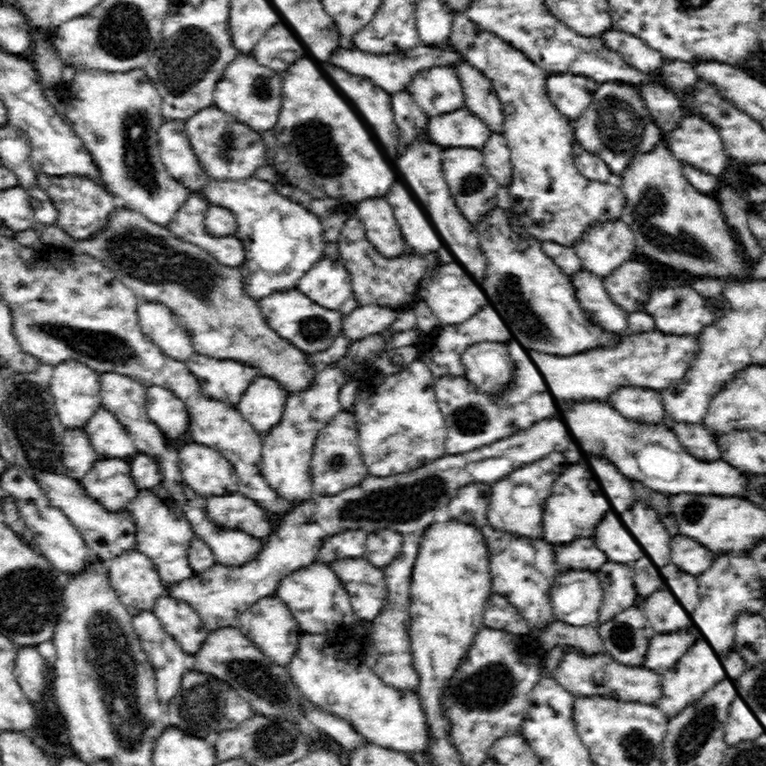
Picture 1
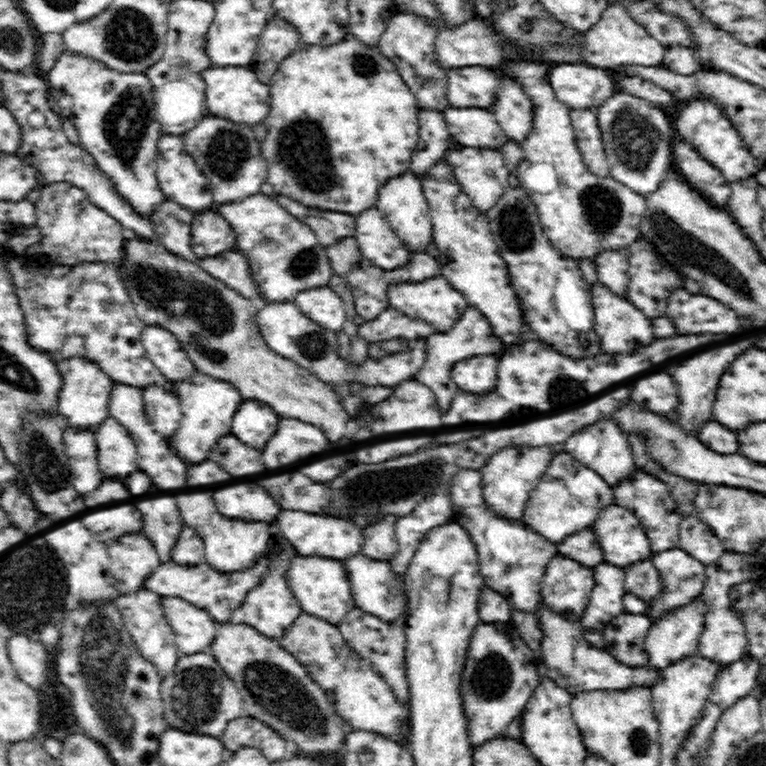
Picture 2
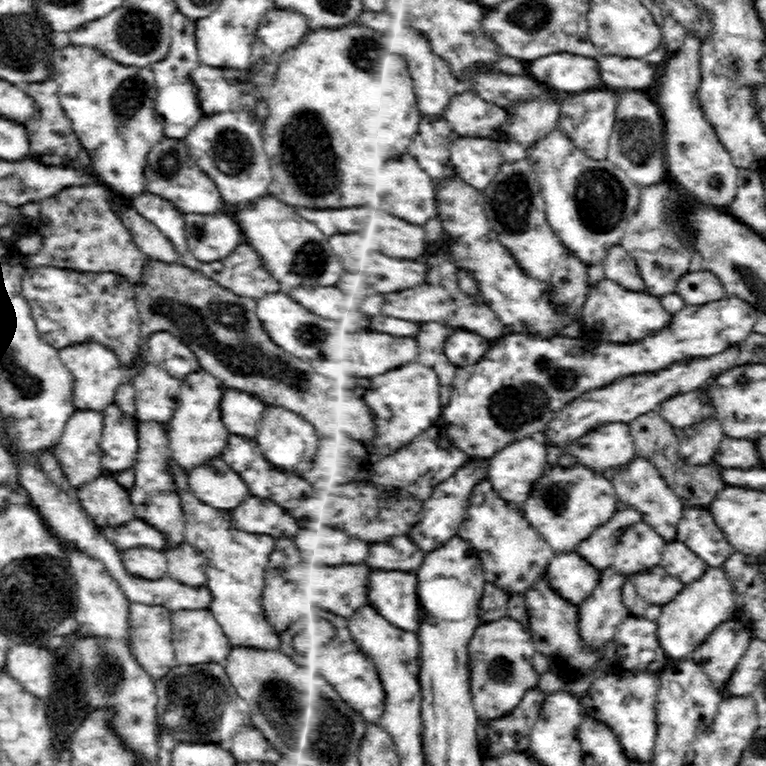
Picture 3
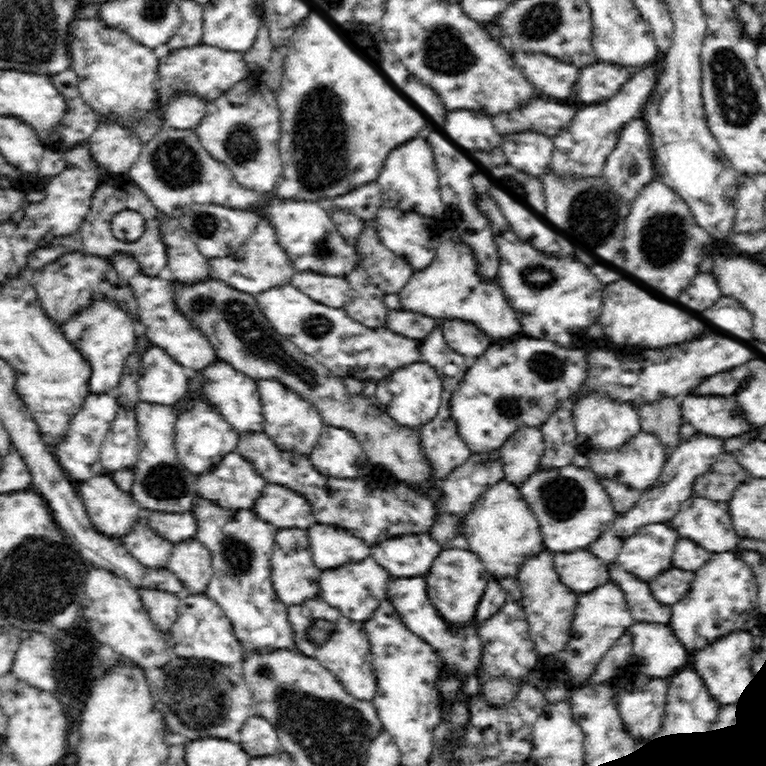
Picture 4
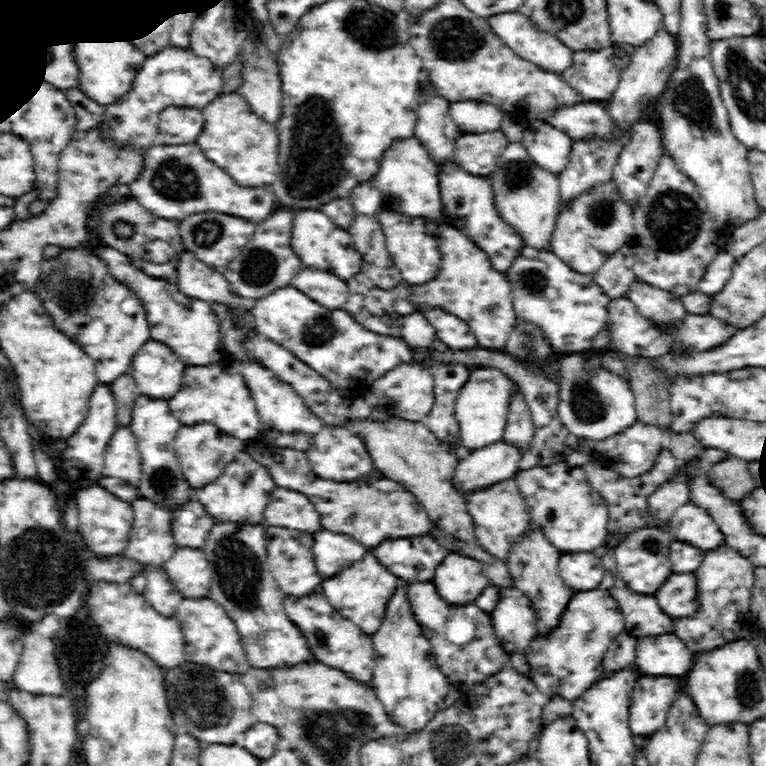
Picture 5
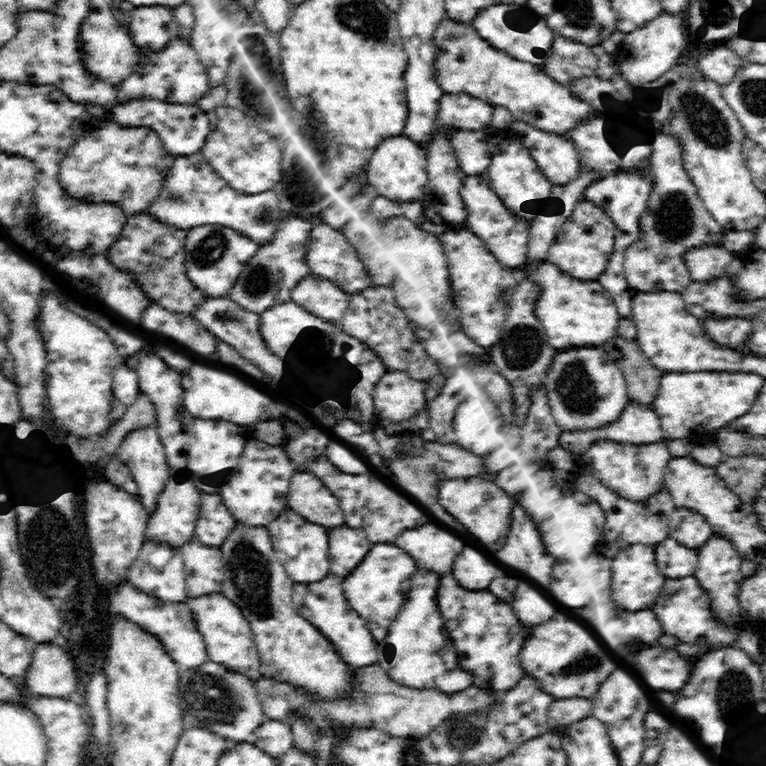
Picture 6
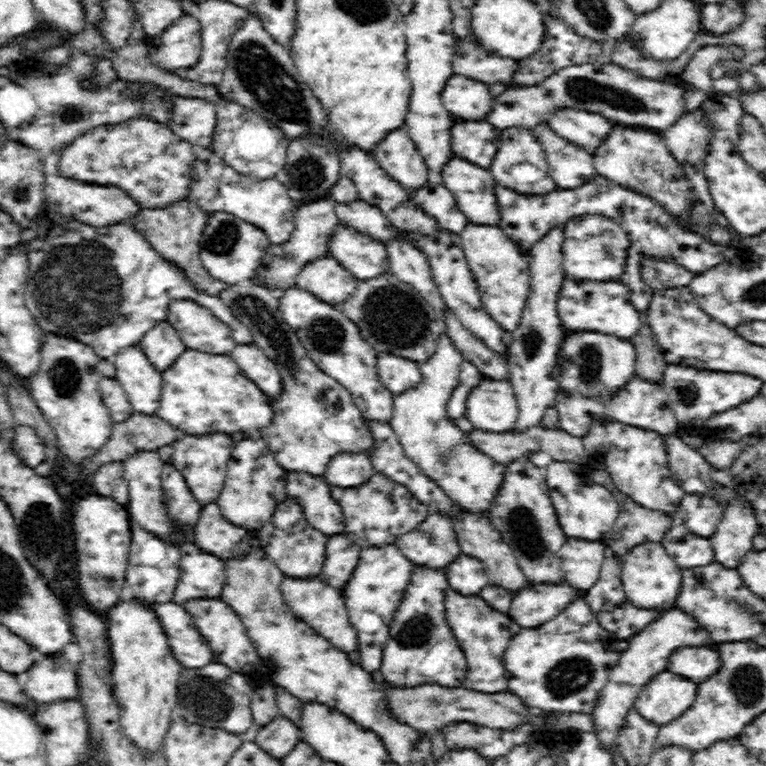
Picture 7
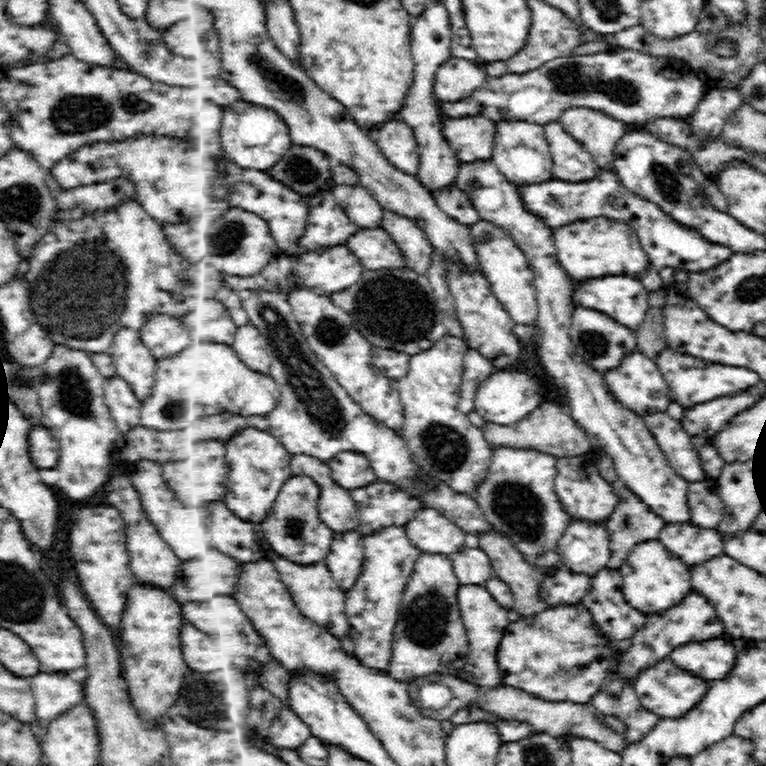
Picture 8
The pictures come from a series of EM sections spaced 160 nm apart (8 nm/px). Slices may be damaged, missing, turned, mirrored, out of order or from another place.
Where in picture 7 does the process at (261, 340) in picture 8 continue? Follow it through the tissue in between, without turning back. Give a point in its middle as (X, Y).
(254, 363)

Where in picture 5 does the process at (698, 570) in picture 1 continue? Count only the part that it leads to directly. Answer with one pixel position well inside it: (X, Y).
(690, 524)

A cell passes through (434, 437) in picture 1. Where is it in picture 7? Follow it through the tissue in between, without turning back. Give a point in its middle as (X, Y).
(399, 374)

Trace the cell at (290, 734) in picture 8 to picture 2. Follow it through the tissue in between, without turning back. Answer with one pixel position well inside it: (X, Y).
(240, 734)

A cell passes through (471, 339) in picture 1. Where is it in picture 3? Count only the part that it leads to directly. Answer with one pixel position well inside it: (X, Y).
(431, 340)

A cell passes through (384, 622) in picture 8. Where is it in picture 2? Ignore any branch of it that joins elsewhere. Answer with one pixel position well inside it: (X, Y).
(321, 584)

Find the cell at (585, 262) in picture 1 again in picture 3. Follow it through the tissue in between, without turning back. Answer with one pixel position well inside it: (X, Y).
(618, 265)

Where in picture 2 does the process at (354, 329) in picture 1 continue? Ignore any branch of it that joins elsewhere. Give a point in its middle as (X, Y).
(391, 323)

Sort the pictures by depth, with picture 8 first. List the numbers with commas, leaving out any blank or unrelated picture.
8, 7, 6, 5, 4, 3, 2, 1

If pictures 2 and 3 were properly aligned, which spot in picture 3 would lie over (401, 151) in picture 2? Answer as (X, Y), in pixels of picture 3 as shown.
(400, 142)

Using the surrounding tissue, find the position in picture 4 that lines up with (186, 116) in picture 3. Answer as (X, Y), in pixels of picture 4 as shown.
(193, 102)

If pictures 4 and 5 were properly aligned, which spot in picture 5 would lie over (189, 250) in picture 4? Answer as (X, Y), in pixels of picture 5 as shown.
(186, 254)

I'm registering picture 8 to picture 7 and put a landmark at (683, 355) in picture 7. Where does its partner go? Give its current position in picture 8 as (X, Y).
(683, 349)

